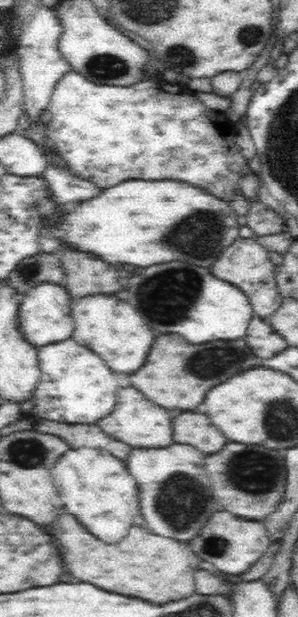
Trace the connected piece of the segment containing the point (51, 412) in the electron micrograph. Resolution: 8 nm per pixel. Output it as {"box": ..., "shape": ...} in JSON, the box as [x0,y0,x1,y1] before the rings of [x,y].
{"box":[21,339,126,424],"shape":[[[74,339],[40,347],[37,360],[42,374],[37,393],[30,403],[21,406],[21,415],[27,419],[65,421],[68,424],[92,424],[108,415],[116,405],[118,389],[126,381],[124,373],[112,371],[101,355],[79,344]]]}

